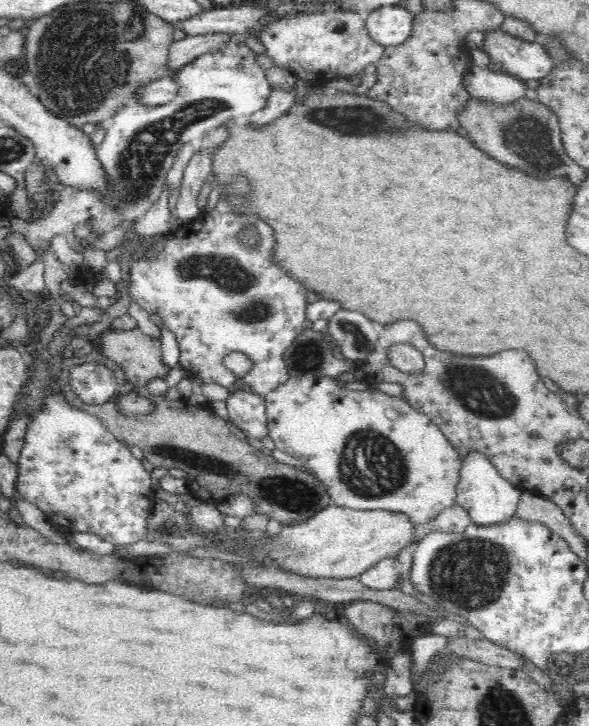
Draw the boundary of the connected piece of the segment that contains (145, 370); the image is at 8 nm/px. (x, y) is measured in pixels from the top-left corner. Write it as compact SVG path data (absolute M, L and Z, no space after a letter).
M116 327L100 333L95 339L97 351L120 365L127 376L127 381L133 386L133 390L139 392L142 388L147 387L152 380L160 378L166 379L169 368L162 363L161 342L160 338L144 334L138 327L134 330L122 330Z

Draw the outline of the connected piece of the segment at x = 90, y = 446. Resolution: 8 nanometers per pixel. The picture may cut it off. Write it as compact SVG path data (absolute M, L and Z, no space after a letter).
M60 385L53 389L45 388L41 403L30 417L25 445L16 462L16 497L34 504L52 526L62 528L67 534L90 533L115 546L146 541L156 498L150 473L142 467L140 459L134 457L124 443L114 438L96 414L88 414L72 406Z

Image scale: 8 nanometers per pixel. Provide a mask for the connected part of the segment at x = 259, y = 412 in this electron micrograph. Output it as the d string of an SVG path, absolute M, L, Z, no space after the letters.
M238 392L226 401L229 416L252 442L267 442L265 402L261 396Z

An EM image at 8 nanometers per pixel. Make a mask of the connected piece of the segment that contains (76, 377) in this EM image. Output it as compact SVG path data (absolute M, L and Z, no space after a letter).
M86 362L71 370L70 386L86 404L100 406L117 396L115 372L96 362Z

